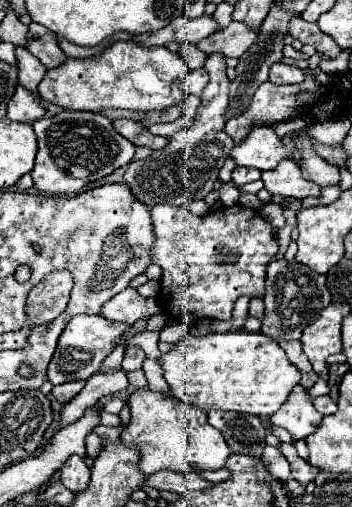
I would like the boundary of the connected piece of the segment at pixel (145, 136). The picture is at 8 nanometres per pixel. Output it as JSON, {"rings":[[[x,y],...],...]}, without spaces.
{"rings":[[[113,120],[113,128],[135,146],[149,146],[153,150],[161,150],[169,142],[165,136],[153,136],[145,126],[135,120]]]}

